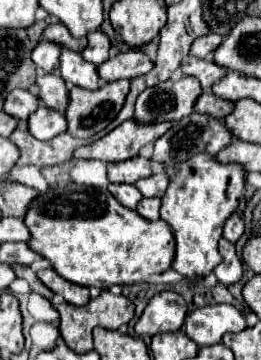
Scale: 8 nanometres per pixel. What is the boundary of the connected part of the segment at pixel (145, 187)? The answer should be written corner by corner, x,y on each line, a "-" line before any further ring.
156,172
156,174
152,174
148,178
142,178
140,182
136,182
136,188
146,198
152,198
152,196
162,198
164,192
166,192
166,188
168,188
168,176
164,172

